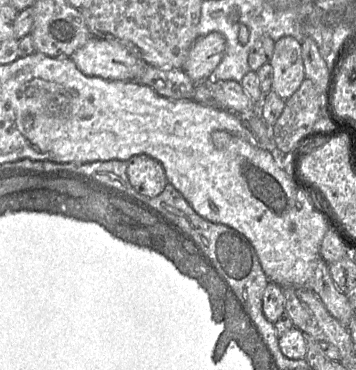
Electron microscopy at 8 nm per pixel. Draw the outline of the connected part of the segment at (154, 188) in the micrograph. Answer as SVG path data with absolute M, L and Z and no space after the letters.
M146 154L127 160L127 176L134 189L147 197L159 195L168 183L161 163Z

